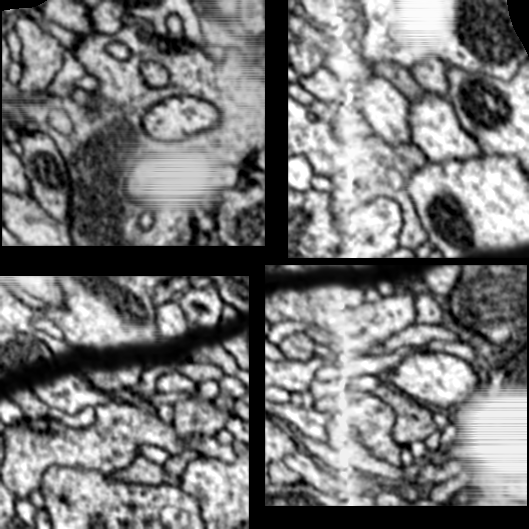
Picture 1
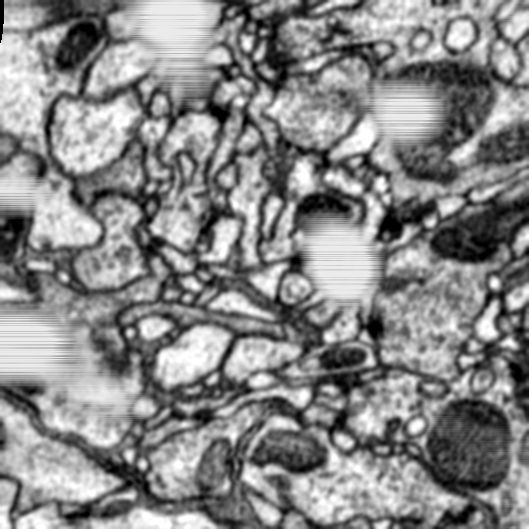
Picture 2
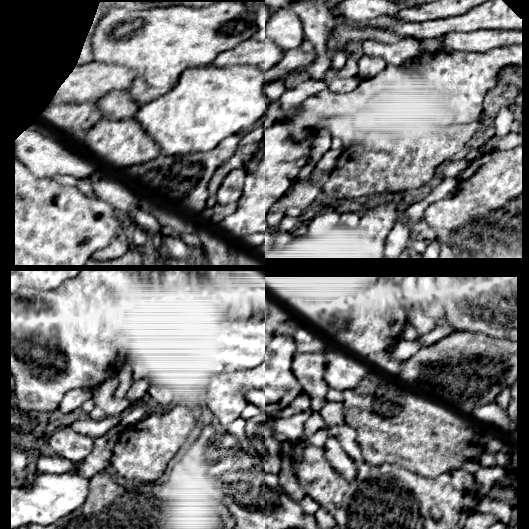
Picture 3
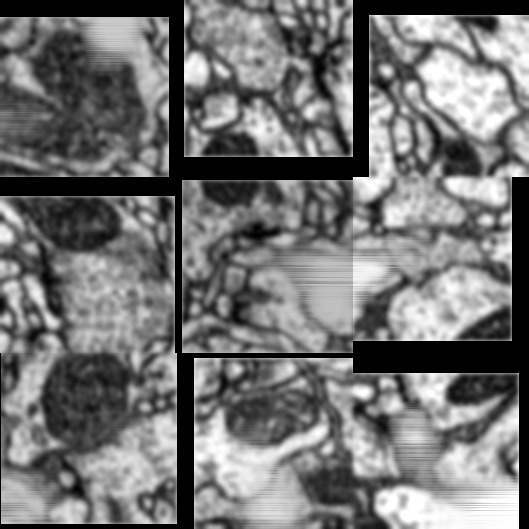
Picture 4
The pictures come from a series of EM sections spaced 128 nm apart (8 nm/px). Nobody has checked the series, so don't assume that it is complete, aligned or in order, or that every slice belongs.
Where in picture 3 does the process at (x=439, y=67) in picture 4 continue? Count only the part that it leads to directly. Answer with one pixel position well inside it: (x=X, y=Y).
(x=198, y=110)

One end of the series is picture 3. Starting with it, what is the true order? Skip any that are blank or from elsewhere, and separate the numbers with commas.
3, 4, 2, 1

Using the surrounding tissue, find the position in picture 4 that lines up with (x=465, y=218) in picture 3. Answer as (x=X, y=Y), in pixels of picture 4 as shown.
(x=125, y=84)

